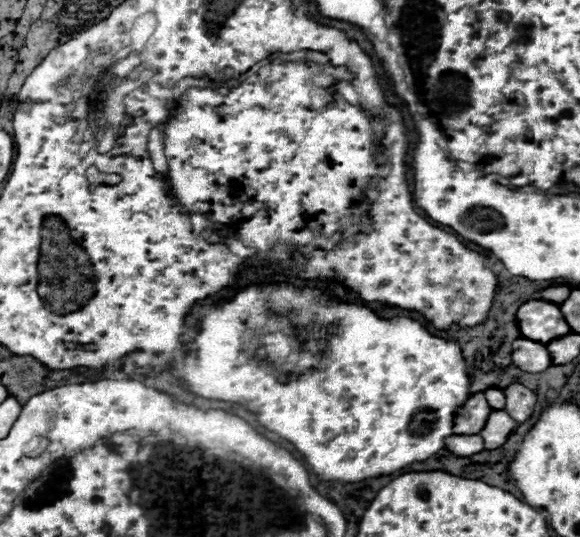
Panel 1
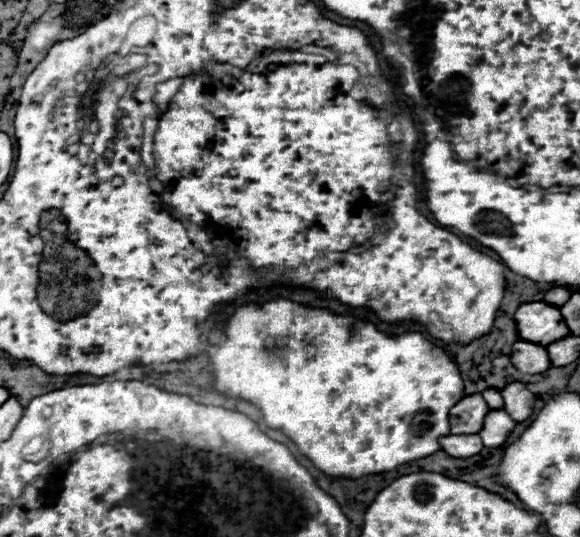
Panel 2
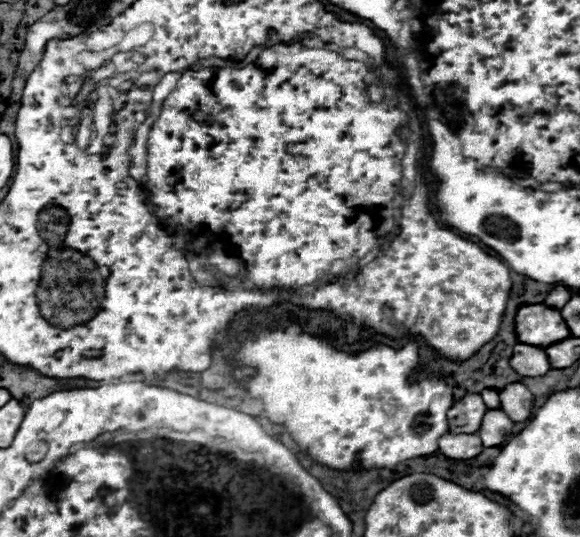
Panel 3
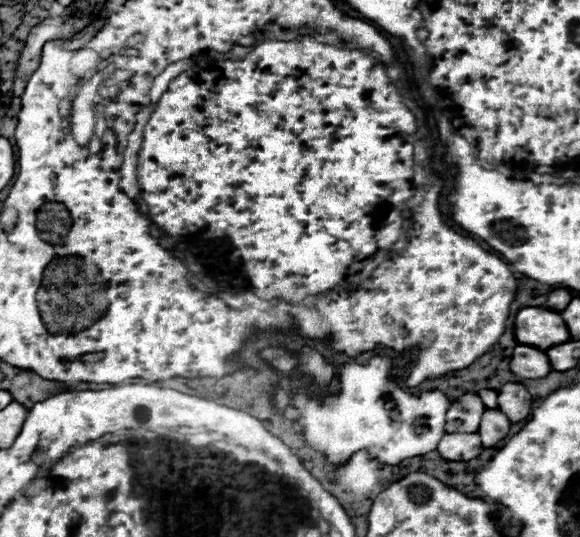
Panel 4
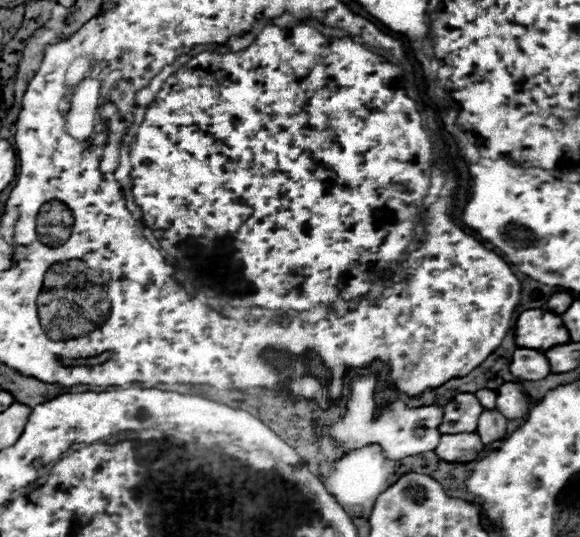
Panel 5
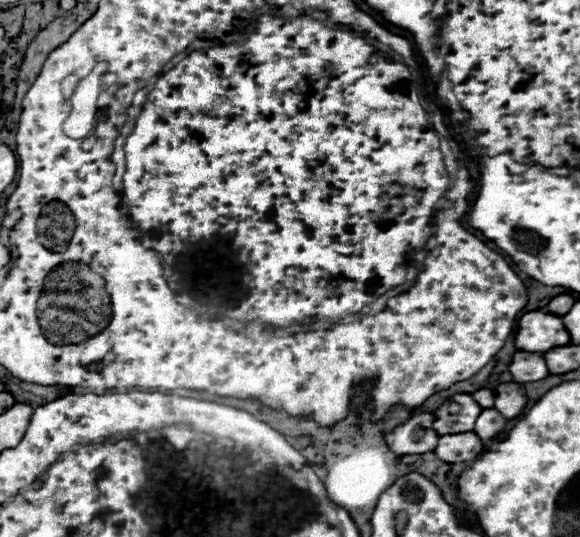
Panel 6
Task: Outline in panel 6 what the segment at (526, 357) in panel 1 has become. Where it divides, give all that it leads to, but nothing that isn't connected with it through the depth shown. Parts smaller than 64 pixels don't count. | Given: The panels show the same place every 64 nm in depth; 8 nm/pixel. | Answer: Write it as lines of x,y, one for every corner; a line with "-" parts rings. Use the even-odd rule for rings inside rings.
518,350
510,364
510,374
514,382
536,382
548,376
548,366
542,354

